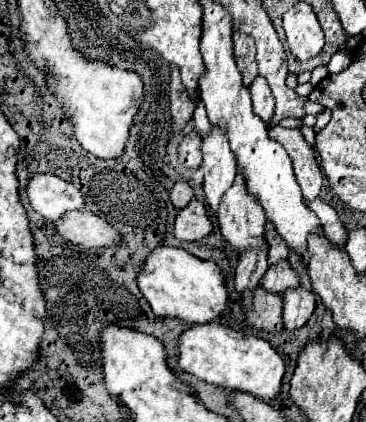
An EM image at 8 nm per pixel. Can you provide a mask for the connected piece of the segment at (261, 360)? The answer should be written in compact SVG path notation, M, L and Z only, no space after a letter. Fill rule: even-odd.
M203 323L203 325L191 325L189 331L183 331L177 341L177 367L181 371L187 371L195 375L201 381L237 389L251 393L255 397L261 397L265 401L273 399L281 389L281 379L285 373L283 359L275 353L275 349L269 345L269 341L255 337L255 335L243 335L231 327L225 327L221 323Z

